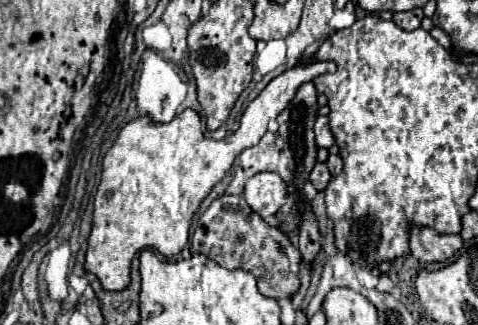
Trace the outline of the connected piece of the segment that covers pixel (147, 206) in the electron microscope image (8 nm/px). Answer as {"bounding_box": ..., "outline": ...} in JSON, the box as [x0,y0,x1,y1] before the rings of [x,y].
{"bounding_box":[85,62,335,292],"outline":[[[299,62],[297,66],[283,72],[283,76],[277,76],[267,84],[267,88],[245,108],[239,130],[225,136],[223,140],[211,140],[201,134],[199,114],[195,110],[183,110],[177,114],[171,122],[159,124],[153,122],[149,116],[141,116],[133,122],[129,122],[117,136],[115,144],[103,158],[103,174],[101,184],[95,194],[95,212],[93,212],[93,230],[89,236],[89,248],[87,248],[87,260],[85,270],[95,274],[101,282],[101,286],[109,292],[123,290],[129,284],[129,268],[131,260],[141,250],[157,250],[165,258],[177,256],[189,238],[189,226],[193,220],[193,214],[197,212],[199,204],[205,200],[205,196],[211,192],[211,188],[229,172],[233,160],[249,146],[255,146],[261,136],[267,132],[267,124],[275,120],[283,108],[291,102],[297,88],[305,82],[311,82],[315,76],[335,72],[335,64],[331,62]]]}

